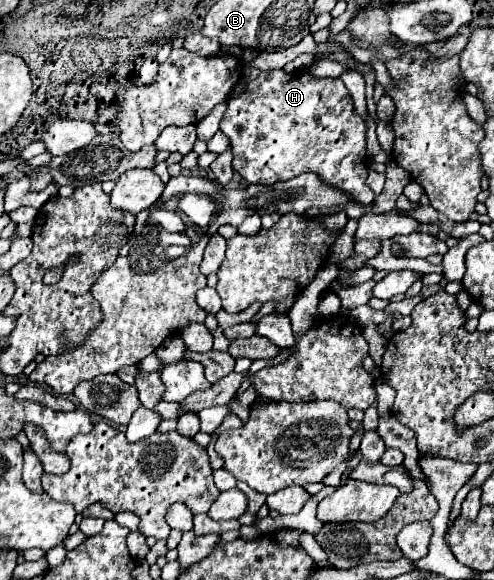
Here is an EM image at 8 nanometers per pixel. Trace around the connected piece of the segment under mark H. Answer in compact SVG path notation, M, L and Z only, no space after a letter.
M247 68L245 74L243 74L243 82L247 82L247 88L229 98L227 102L227 110L221 118L221 132L229 138L231 142L231 150L235 154L233 158L233 170L237 174L241 174L241 178L247 182L247 184L263 184L263 186L271 186L275 182L285 182L285 180L291 180L303 172L315 172L327 186L337 186L337 190L345 190L345 194L357 198L359 204L371 204L375 200L375 194L371 192L371 188L367 186L367 150L365 150L365 120L355 114L355 108L351 108L351 98L345 90L345 84L339 80L339 78L315 78L315 76L307 76L307 72L285 72L285 70L269 70L269 72L259 72L257 68Z

